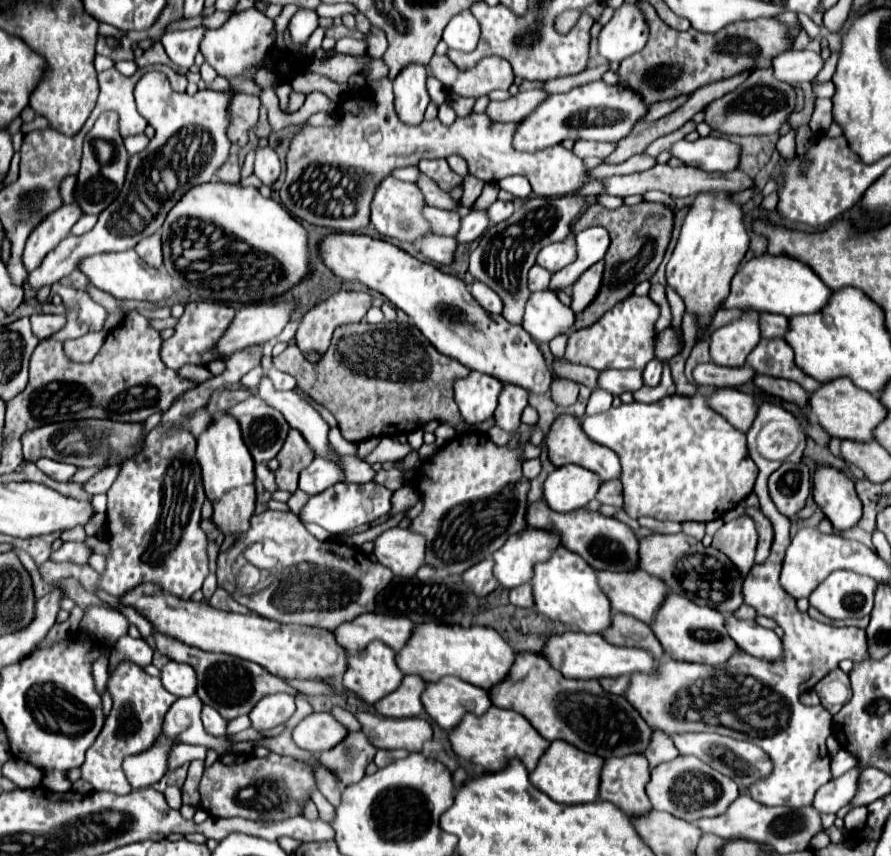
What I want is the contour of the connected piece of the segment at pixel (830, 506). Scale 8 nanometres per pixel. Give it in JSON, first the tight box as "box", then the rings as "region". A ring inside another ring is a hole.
{"box":[814,466,862,530],"region":[[[820,466],[814,474],[814,500],[834,530],[854,528],[862,516],[862,504],[854,490],[854,482],[836,468]]]}

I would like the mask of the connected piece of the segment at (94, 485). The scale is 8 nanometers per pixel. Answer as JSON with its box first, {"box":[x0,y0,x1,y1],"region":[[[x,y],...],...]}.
{"box":[84,464,122,496],"region":[[[112,464],[112,466],[106,466],[102,472],[98,472],[96,476],[92,476],[92,478],[90,478],[90,480],[84,484],[86,492],[88,492],[90,496],[108,492],[108,490],[110,490],[110,486],[114,484],[114,480],[116,480],[116,476],[118,476],[120,468],[122,468],[120,464]]]}

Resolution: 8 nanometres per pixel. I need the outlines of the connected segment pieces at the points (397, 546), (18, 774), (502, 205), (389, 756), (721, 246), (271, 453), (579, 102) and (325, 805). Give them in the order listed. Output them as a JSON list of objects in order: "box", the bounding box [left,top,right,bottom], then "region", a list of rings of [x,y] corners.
[{"box":[374,528,424,576],"region":[[[390,528],[374,540],[374,556],[396,576],[414,576],[424,564],[424,536],[404,528]]]},{"box":[2,758,42,788],"region":[[[10,758],[2,766],[2,776],[10,778],[20,788],[40,786],[40,780],[42,780],[42,772],[36,766],[28,764],[28,762],[22,762],[22,760],[16,760],[16,758]]]},{"box":[488,202,514,224],"region":[[[494,202],[490,208],[488,208],[488,218],[490,218],[490,224],[498,224],[502,220],[506,220],[508,216],[512,216],[514,212],[514,204],[512,202]]]},{"box":[374,750,408,768],"region":[[[378,750],[374,762],[378,768],[384,768],[386,764],[394,762],[396,758],[404,758],[404,756],[408,756],[408,750]]]},{"box":[666,192,750,332],"region":[[[700,192],[696,196],[684,218],[676,248],[666,268],[668,284],[684,298],[686,310],[698,314],[700,332],[712,320],[718,304],[728,296],[730,280],[750,244],[742,206],[734,196],[736,194],[730,192]]]},{"box":[228,396,290,462],"region":[[[250,396],[228,410],[242,428],[242,438],[254,458],[254,462],[268,462],[280,452],[290,426],[276,408],[264,404],[260,396]]]},{"box":[514,82,646,152],"region":[[[590,82],[578,88],[572,88],[566,94],[552,94],[540,106],[536,106],[514,132],[514,148],[520,152],[536,152],[564,140],[596,140],[596,142],[618,142],[628,136],[634,124],[646,114],[646,106],[642,104],[636,92],[610,86],[600,82]]]},{"box":[310,788,334,822],"region":[[[316,788],[312,790],[310,798],[312,798],[312,802],[316,804],[316,808],[318,808],[318,812],[320,812],[320,818],[326,820],[326,822],[330,822],[330,820],[334,818],[334,806],[332,806]]]}]

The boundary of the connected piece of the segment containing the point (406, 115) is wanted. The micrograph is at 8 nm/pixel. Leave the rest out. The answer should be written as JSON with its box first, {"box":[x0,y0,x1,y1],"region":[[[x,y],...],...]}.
{"box":[394,64,430,126],"region":[[[408,64],[408,68],[402,68],[400,74],[394,78],[396,112],[406,124],[414,126],[424,118],[424,110],[430,102],[426,78],[428,72],[422,64]]]}

